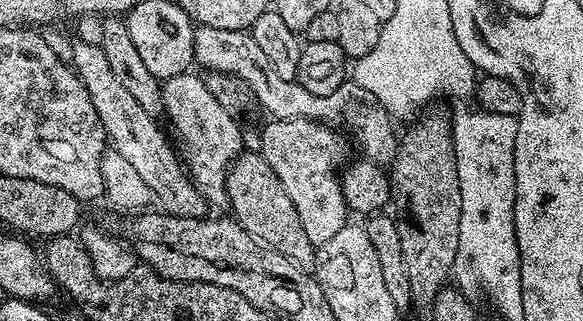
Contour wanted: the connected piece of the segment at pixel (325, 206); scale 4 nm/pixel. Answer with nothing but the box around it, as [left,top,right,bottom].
[260,119,348,249]

